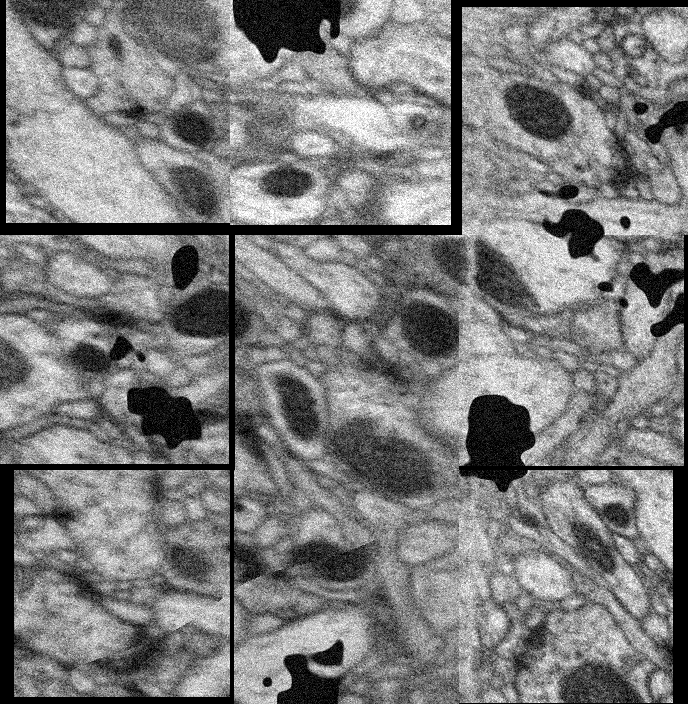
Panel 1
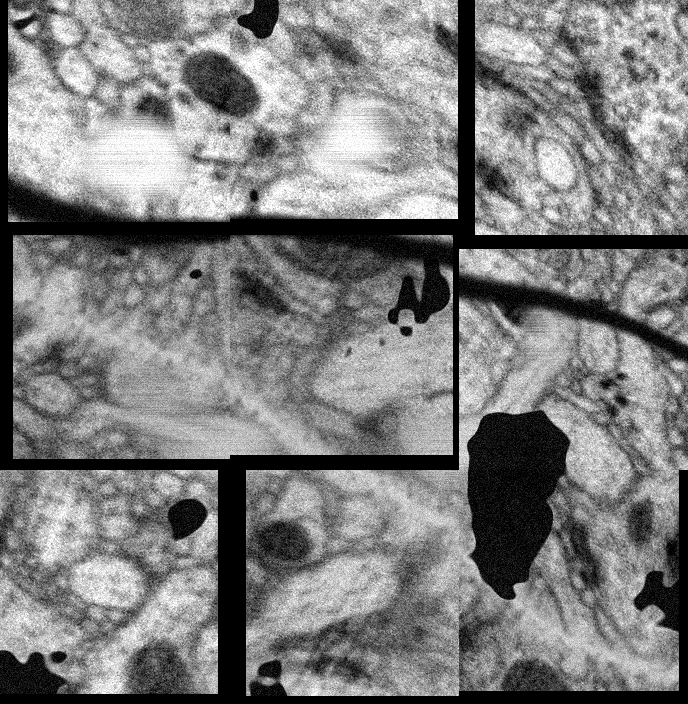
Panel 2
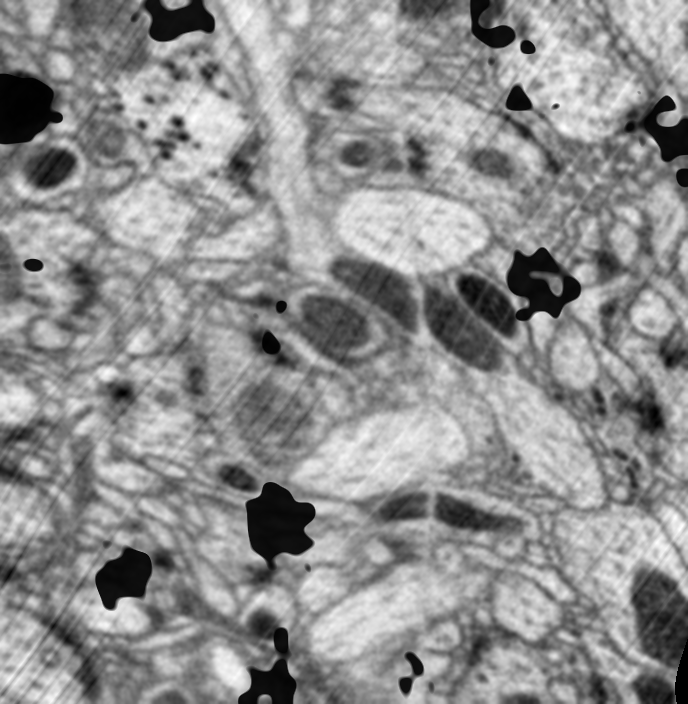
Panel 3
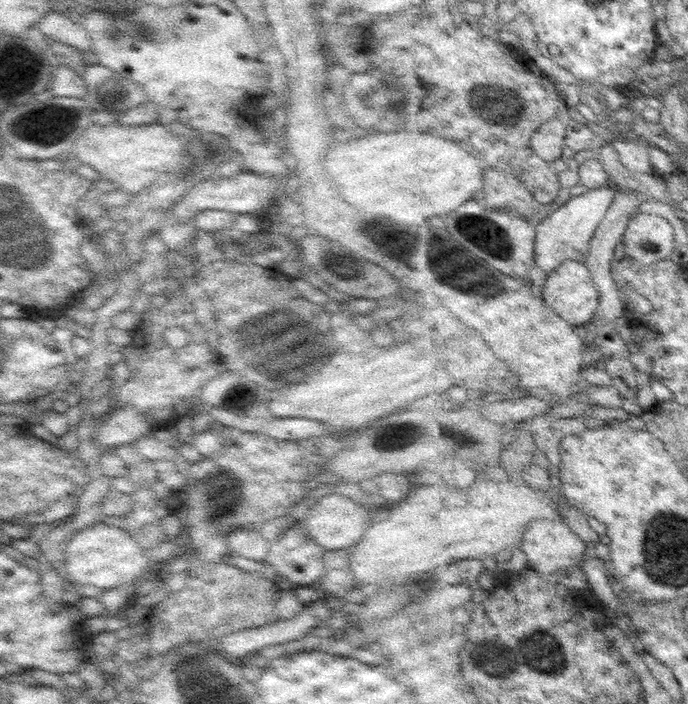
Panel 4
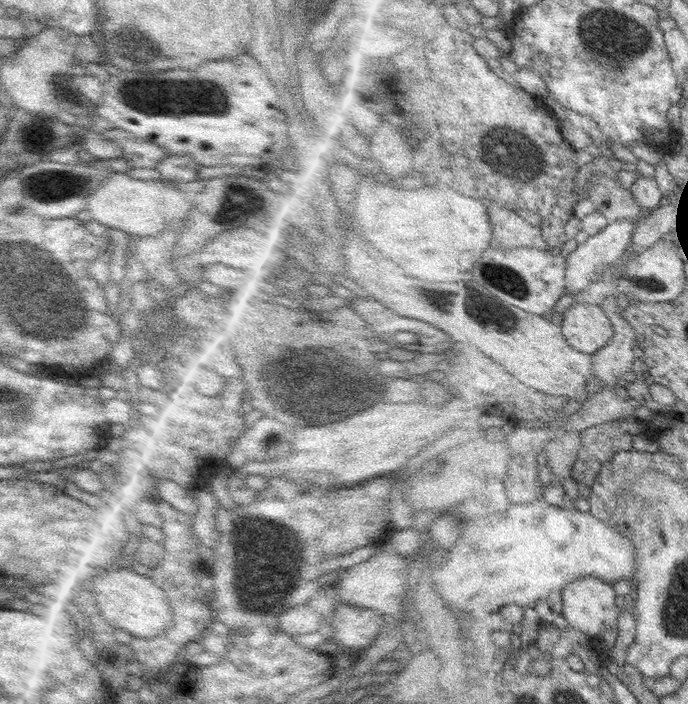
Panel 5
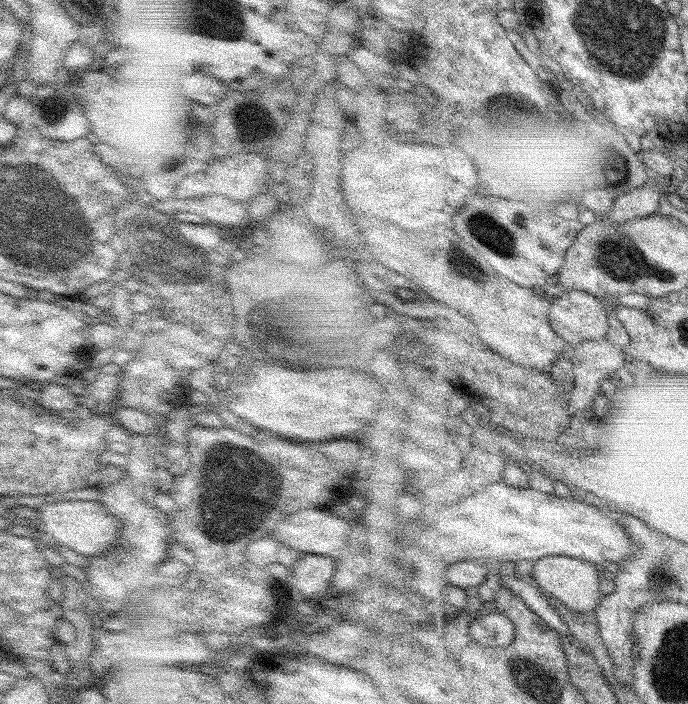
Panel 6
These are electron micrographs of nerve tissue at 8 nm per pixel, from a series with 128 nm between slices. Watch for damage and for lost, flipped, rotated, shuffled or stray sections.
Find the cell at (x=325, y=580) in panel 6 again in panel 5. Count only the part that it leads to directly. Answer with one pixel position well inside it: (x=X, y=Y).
(x=358, y=629)

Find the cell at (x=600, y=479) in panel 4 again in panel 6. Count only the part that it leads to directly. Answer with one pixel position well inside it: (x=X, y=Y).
(x=665, y=570)

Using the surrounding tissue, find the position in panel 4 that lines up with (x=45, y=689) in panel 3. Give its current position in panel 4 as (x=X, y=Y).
(x=46, y=650)

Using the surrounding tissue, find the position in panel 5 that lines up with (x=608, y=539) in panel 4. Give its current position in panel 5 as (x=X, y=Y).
(x=633, y=582)

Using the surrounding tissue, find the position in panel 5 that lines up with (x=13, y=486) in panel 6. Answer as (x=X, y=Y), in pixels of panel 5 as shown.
(x=40, y=572)

